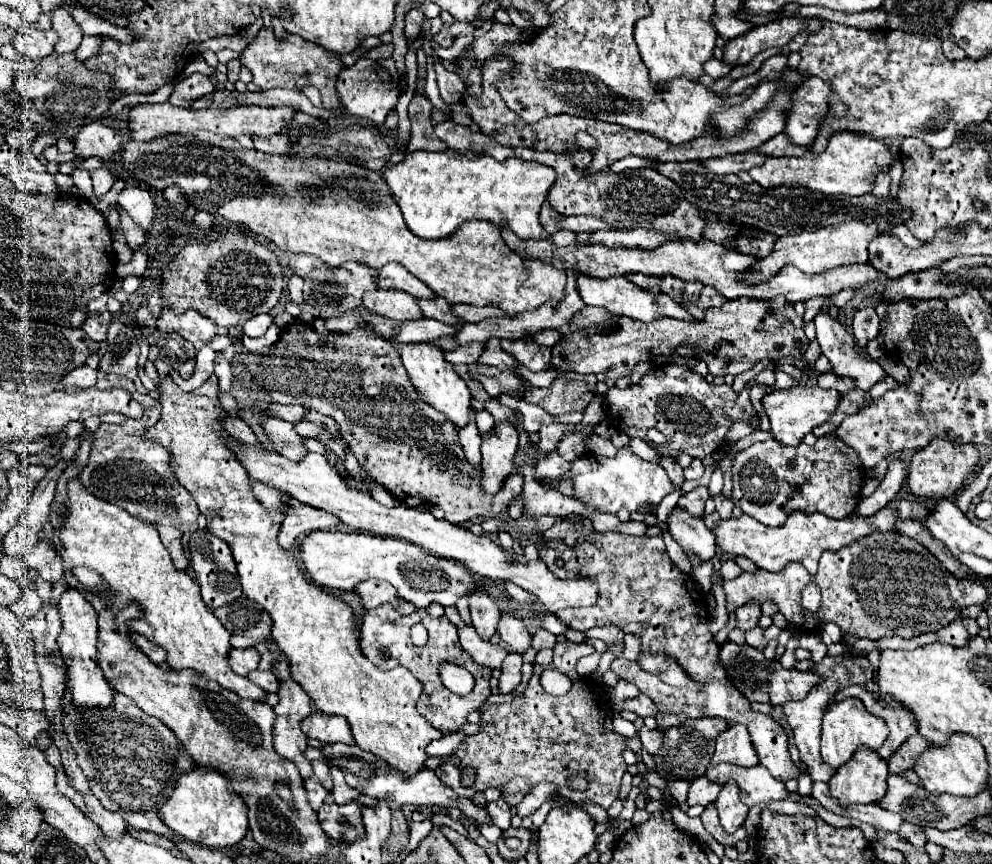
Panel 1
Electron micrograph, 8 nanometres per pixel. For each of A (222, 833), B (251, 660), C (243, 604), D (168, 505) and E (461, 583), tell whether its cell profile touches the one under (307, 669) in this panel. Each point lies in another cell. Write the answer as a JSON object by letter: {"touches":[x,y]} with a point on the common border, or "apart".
{"A":"apart","B":"apart","C":{"touches":[264,609]},"D":{"touches":[168,460]},"E":{"touches":[309,576]}}

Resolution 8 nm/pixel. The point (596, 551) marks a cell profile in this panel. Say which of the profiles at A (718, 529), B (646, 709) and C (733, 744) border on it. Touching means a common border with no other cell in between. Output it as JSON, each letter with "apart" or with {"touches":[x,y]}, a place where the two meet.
{"A":"apart","B":{"touches":[652,701]},"C":{"touches":[749,738]}}

